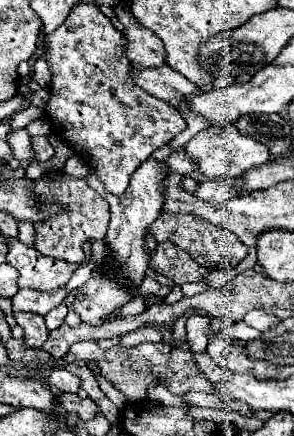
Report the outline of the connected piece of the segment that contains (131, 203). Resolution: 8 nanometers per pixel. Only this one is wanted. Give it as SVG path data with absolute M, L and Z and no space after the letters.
M145 160L133 176L129 190L121 196L107 194L105 186L95 178L95 174L89 174L85 180L91 188L95 188L111 206L113 218L109 222L109 232L107 232L107 248L109 248L109 262L103 264L103 268L97 268L91 272L91 278L77 288L79 294L73 298L73 310L79 314L81 322L91 324L91 326L101 326L113 318L119 318L119 308L133 300L133 290L141 280L145 278L145 270L149 264L151 254L145 248L145 232L151 226L151 222L159 216L165 196L163 196L163 184L167 178L167 166L161 160Z

